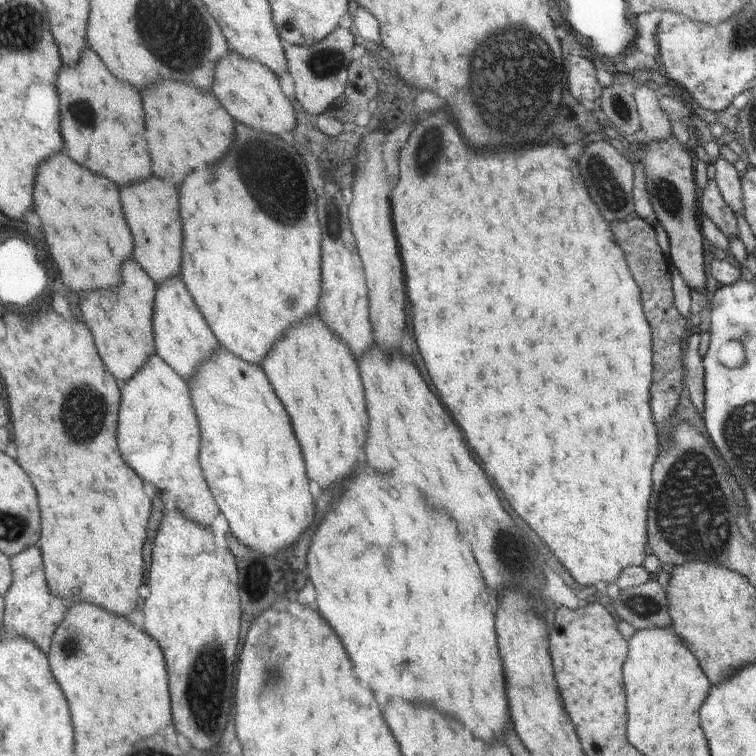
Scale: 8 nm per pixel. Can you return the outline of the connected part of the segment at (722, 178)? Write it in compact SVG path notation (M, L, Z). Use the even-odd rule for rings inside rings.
M722 155L713 162L715 166L715 180L720 187L721 195L725 203L733 209L734 214L743 214L745 204L743 200L743 188L741 183L741 173L731 162L728 162Z

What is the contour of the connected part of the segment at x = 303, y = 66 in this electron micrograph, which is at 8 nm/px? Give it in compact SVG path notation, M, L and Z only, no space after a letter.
M338 27L332 34L317 43L306 45L284 44L285 56L288 58L288 68L295 82L295 96L299 104L311 116L320 114L330 108L331 104L344 94L346 78L348 78L348 64L353 61L350 50L354 48L356 40L350 30Z

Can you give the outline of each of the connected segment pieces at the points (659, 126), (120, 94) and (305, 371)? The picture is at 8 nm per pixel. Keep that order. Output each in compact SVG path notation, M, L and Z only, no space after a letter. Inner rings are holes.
M636 84L633 97L637 106L639 123L647 140L663 141L672 135L670 121L662 108L660 107L659 94L648 88L646 84Z
M89 46L85 48L84 55L80 62L71 66L64 66L61 70L62 76L58 77L58 86L60 86L60 92L62 92L62 114L64 114L64 136L66 136L66 146L70 150L70 156L74 156L74 160L78 160L78 164L86 164L86 168L94 168L94 172L102 172L104 176L110 176L110 180L118 180L118 184L130 184L130 182L138 182L138 180L144 180L146 176L150 176L150 156L148 156L148 150L146 150L146 142L144 142L144 136L142 136L142 130L144 130L144 108L142 108L142 102L140 102L140 92L136 88L132 88L130 84L126 82L120 82L116 80L108 66L104 61L91 49Z
M310 315L299 323L294 323L282 340L274 344L274 352L262 359L261 367L270 372L269 380L274 380L274 388L278 388L278 396L286 400L286 412L292 420L294 434L302 446L304 460L310 464L310 478L316 480L322 488L330 486L334 480L346 478L354 464L358 462L358 452L366 438L368 414L364 402L364 388L358 374L358 364L354 360L351 348L319 317Z

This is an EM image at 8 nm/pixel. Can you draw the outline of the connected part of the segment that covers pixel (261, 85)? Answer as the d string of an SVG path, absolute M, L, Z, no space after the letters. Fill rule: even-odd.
M230 51L216 66L216 75L212 88L212 94L221 101L224 108L233 116L236 122L250 125L252 128L280 136L286 130L293 130L296 124L294 110L290 100L280 92L276 74L270 72L257 60L248 60L237 52Z

